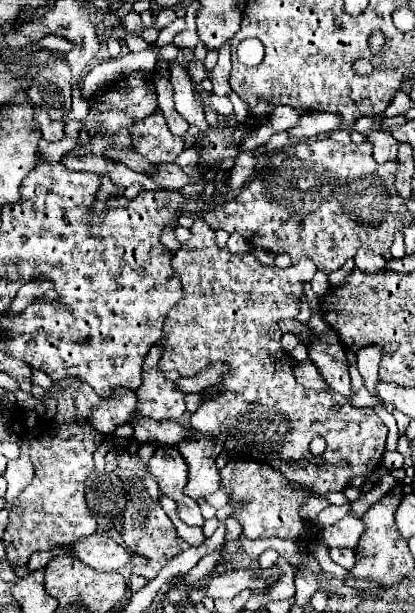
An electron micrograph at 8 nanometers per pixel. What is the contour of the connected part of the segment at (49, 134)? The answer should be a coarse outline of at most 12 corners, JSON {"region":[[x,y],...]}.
{"region":[[34,106],[34,120],[44,140],[64,136],[64,122],[50,120],[44,108]]}

